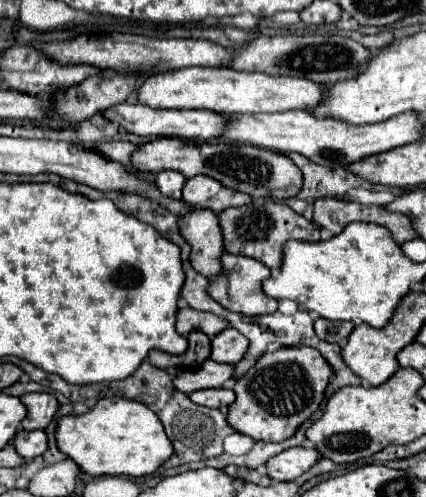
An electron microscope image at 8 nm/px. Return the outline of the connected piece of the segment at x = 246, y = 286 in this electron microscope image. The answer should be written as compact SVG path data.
M226 254L222 258L222 268L224 268L224 272L216 278L210 278L210 284L208 284L208 296L212 300L216 300L224 308L228 308L232 312L240 312L244 316L260 316L260 314L276 312L278 302L274 298L264 296L264 292L260 290L262 280L270 276L270 268L264 268L264 264L260 264L256 260L248 260L244 256L232 256L232 254Z

